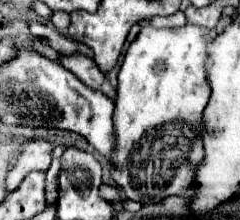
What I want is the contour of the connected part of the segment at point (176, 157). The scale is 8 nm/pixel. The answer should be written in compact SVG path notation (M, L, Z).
M195 25L183 27L141 27L137 39L129 45L119 69L115 99L115 157L113 179L131 201L159 203L169 195L183 195L193 185L193 175L203 161L203 109L209 101L207 47L215 41L215 31Z

